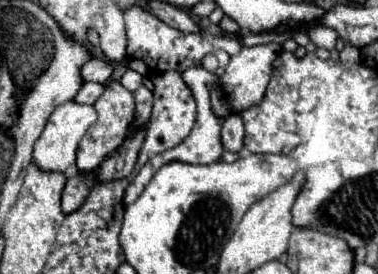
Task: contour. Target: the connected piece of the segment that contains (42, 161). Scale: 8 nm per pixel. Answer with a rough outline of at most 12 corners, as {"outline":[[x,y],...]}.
{"outline":[[57,106],[33,148],[35,166],[65,172],[97,122],[93,106]]}

